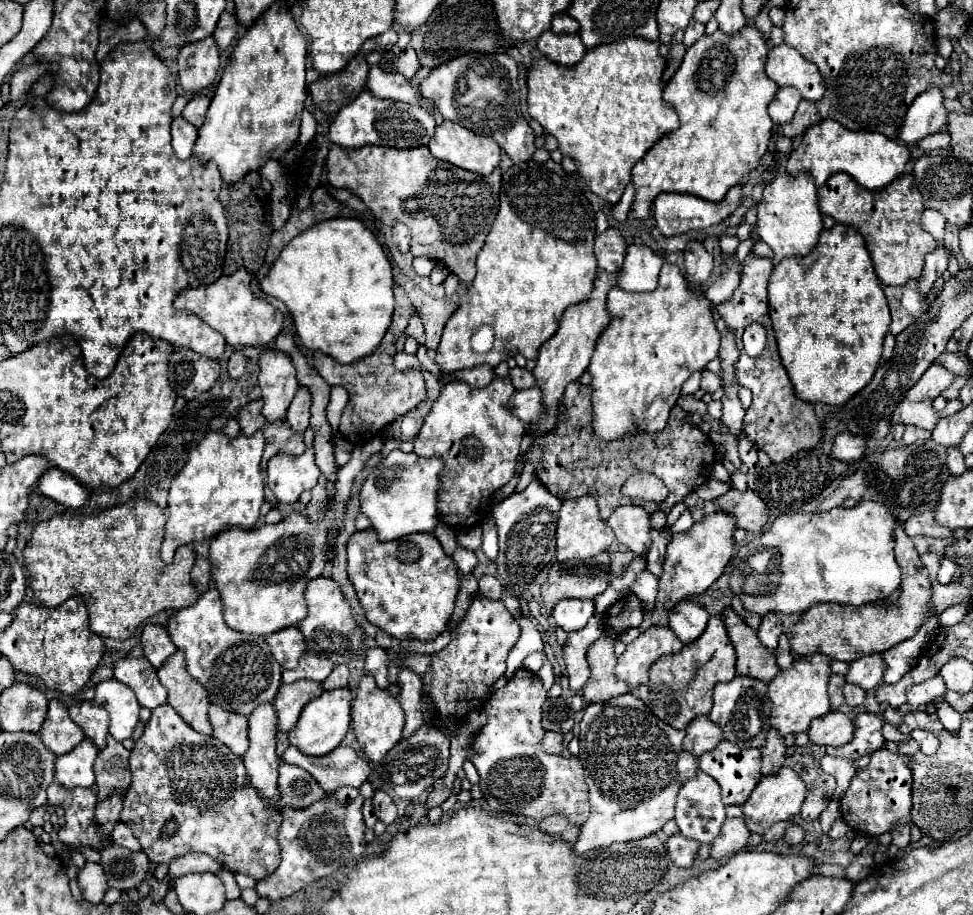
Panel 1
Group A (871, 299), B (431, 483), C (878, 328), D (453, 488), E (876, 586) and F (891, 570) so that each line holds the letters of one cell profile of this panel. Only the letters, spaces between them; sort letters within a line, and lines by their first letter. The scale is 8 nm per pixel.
A C
B
D
E F

